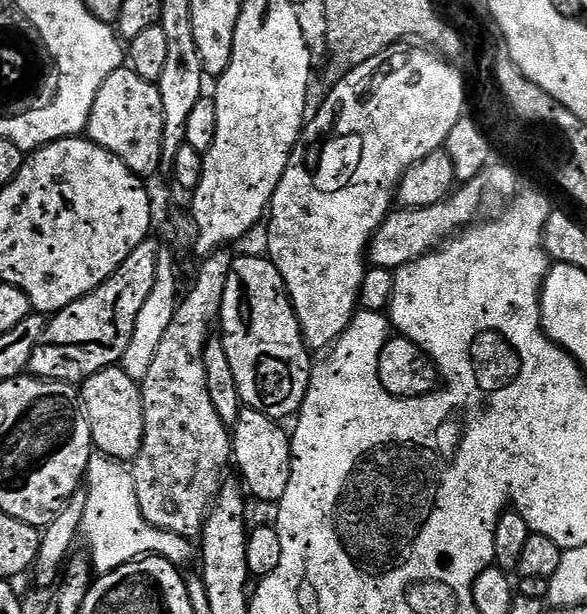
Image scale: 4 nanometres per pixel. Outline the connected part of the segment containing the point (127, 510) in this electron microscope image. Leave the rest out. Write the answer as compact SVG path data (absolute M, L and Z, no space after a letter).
M94 456L89 460L84 481L87 483L87 504L81 521L80 537L83 542L85 538L89 545L87 554L98 575L110 574L115 568L123 568L123 564L150 556L165 558L178 568L184 567L184 562L192 558L194 561L195 546L190 539L178 538L176 534L155 528L143 516L135 496L133 475L126 463L116 462L114 458Z

